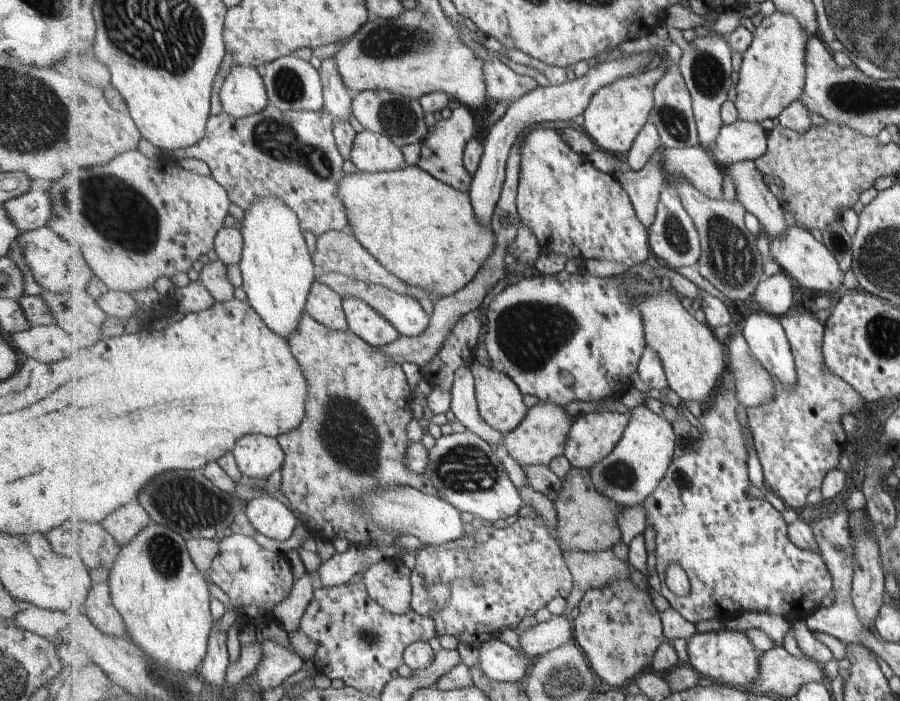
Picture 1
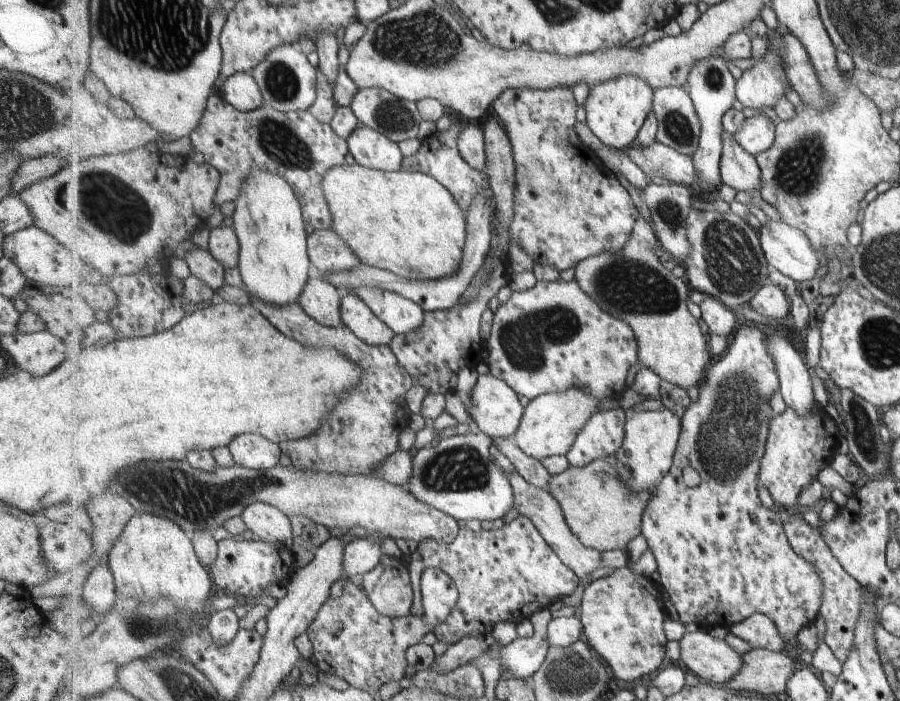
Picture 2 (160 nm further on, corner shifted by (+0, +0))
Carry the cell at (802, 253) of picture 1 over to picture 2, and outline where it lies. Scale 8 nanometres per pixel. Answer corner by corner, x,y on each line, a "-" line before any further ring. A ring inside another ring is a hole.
768,220
759,229
762,247
771,268
798,284
815,278
823,259
809,240
799,229
783,221

